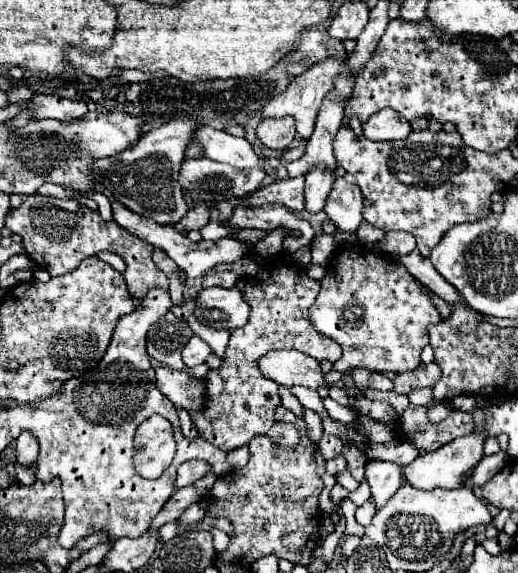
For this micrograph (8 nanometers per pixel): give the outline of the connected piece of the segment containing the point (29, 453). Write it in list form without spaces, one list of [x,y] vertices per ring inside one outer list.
[[[28,432],[20,434],[16,440],[16,464],[20,466],[32,466],[38,458],[38,440]]]

